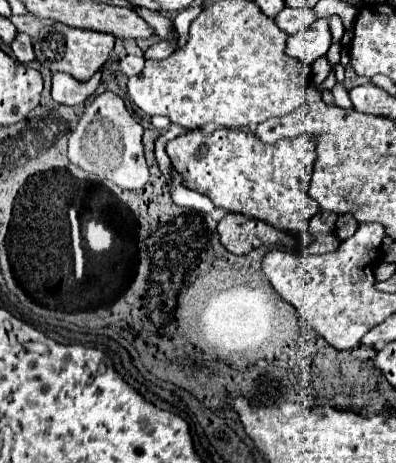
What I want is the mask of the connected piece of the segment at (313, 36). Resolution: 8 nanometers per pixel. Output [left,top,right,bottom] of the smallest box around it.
[286,19,332,73]

